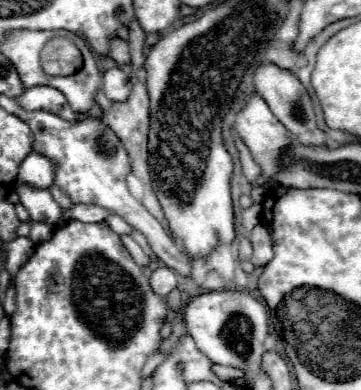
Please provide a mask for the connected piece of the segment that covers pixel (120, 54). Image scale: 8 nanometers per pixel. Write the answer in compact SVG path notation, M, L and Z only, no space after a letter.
M112 37L112 39L110 39L108 57L114 59L118 65L126 65L126 63L130 63L130 49L128 49L128 41L124 41L124 39L120 39L120 37Z

